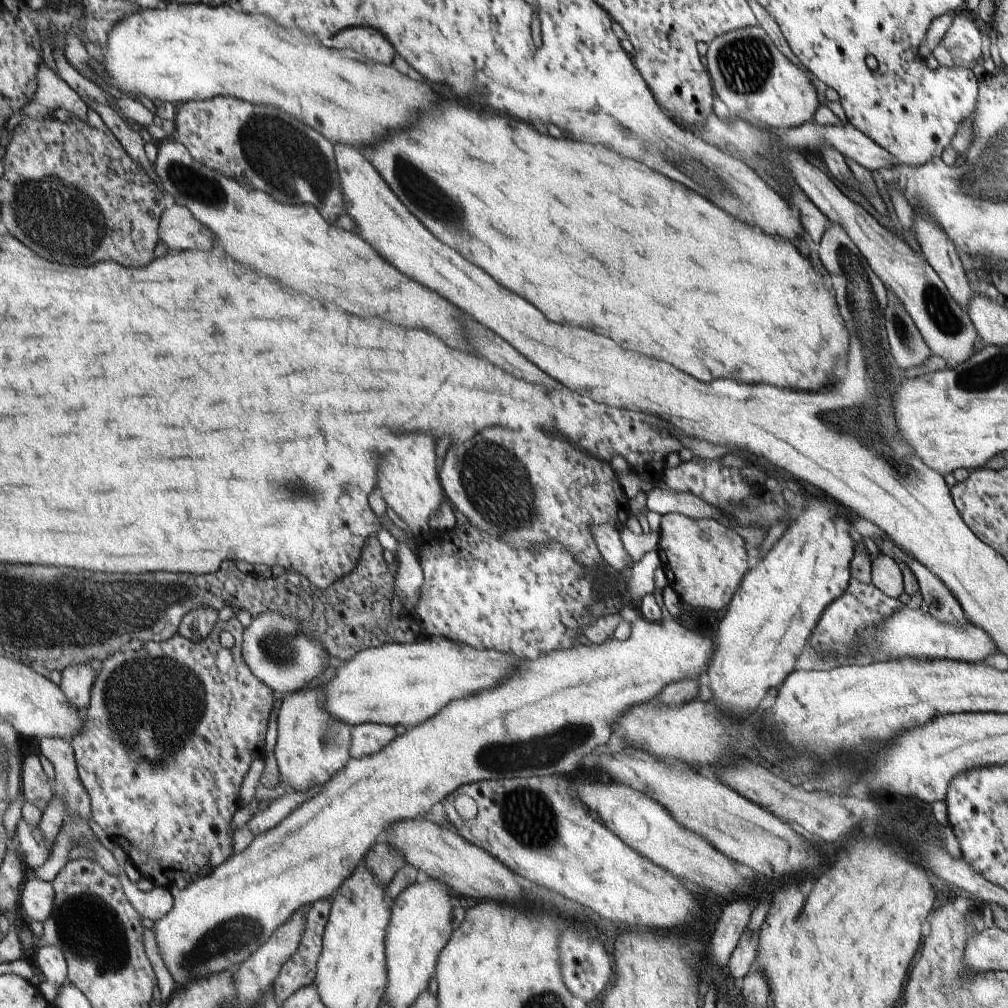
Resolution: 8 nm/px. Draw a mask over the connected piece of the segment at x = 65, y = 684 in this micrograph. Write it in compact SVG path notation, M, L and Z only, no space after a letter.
M88 662L66 667L61 672L60 688L62 688L67 699L83 712L89 705L92 685L97 674Z

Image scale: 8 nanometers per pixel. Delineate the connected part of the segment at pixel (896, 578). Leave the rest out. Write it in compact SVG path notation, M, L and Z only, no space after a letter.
M884 553L868 554L871 562L871 584L890 598L902 596L905 586L901 566Z

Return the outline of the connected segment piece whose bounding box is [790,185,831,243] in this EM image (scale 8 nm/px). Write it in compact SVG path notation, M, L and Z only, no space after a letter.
M798 185L791 188L790 203L799 212L804 230L810 234L815 243L819 243L825 230L830 228L831 220L816 208Z

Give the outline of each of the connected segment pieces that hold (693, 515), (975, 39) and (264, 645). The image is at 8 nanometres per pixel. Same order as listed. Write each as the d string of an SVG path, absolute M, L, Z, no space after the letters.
M656 487L646 492L647 509L658 514L684 515L691 519L716 519L722 521L723 514L718 507L712 506L696 495L673 491L670 488Z
M960 11L952 14L953 23L944 35L940 44L944 45L953 58L961 58L964 62L982 61L982 33L976 27L974 18L970 13Z
M274 611L252 617L251 624L245 630L242 652L246 664L258 680L269 685L274 692L286 695L301 691L310 680L318 678L328 667L327 659L331 655L326 650L326 644L301 631L294 617L285 617Z

